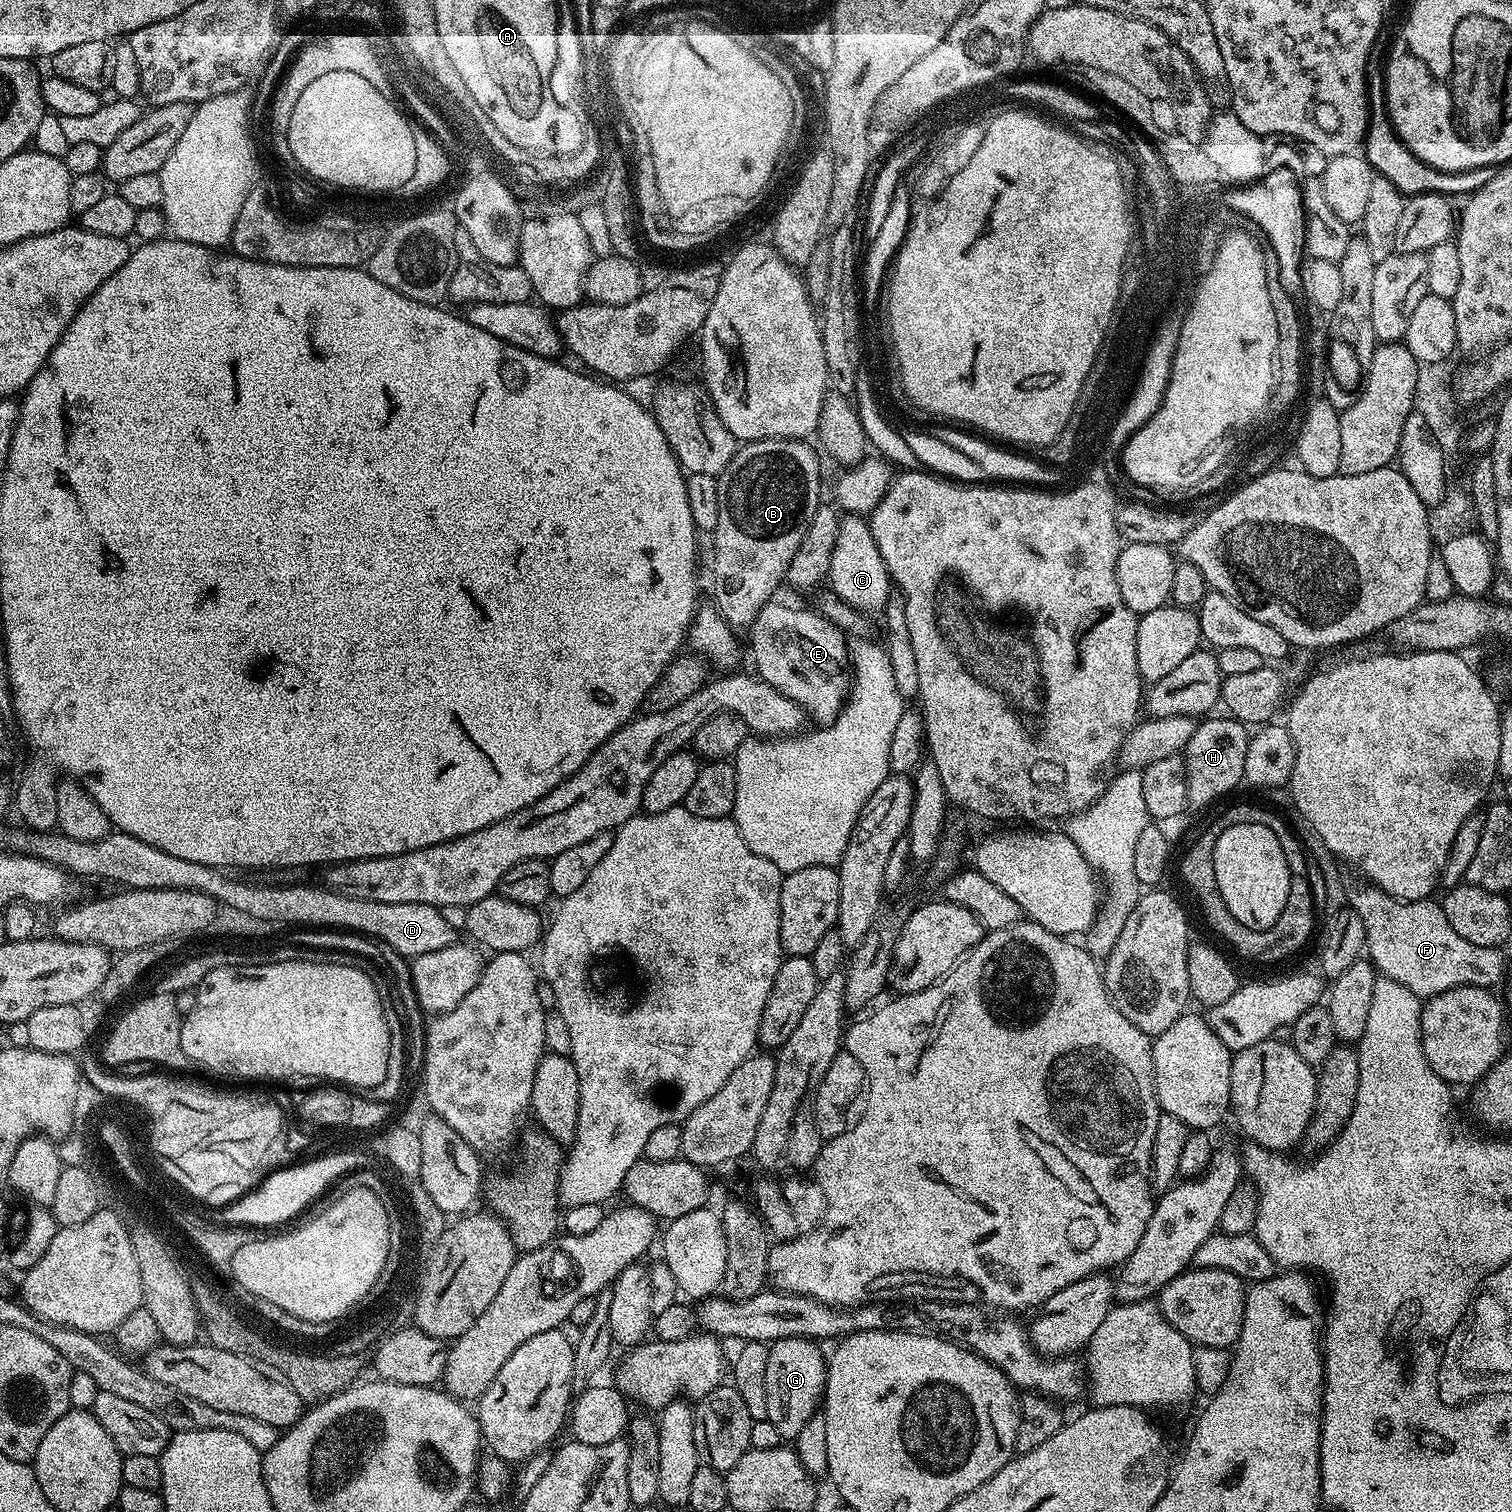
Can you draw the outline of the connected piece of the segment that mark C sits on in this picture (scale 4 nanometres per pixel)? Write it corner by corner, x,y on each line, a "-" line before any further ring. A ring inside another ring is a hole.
844,514
841,515
838,526
838,539
834,541
834,555
830,557
830,570
828,571
827,583
832,584
831,591
838,597
845,600
857,611
871,612
870,610
883,609
889,603
888,584
890,588
890,577
888,568
884,565
882,554
878,550
878,542
874,542
872,525
863,515

